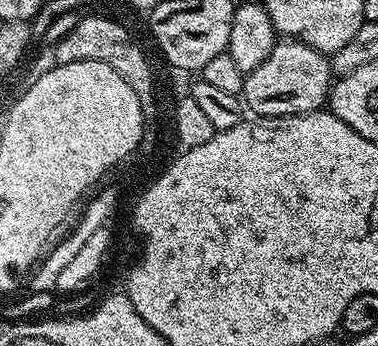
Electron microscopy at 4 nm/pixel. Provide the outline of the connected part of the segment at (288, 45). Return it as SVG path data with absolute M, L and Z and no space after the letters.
M287 38L281 39L275 46L270 54L270 58L266 58L266 62L262 62L262 66L258 66L253 72L247 73L244 77L244 90L242 93L242 103L253 117L259 118L261 116L301 116L307 112L319 112L327 105L328 93L334 83L332 75L332 66L329 57L325 53L314 50L310 46L306 46L301 40L290 40Z

